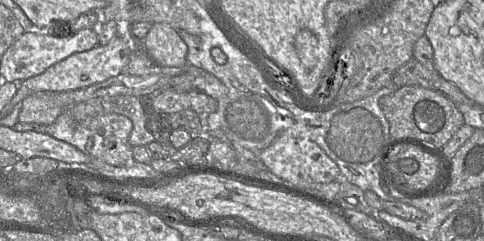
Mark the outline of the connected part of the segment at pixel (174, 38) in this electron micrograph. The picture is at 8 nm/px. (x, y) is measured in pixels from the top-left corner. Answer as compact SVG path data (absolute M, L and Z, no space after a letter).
M153 23L141 43L148 56L160 66L184 68L187 65L188 47L167 23Z

